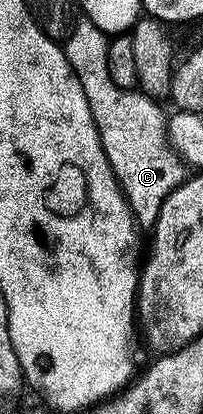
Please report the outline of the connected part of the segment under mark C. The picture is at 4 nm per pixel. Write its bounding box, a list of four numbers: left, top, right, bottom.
[63,20,187,232]

